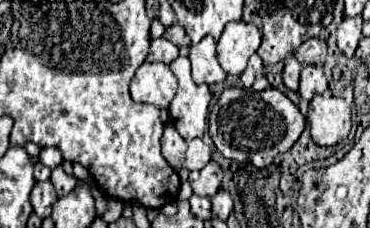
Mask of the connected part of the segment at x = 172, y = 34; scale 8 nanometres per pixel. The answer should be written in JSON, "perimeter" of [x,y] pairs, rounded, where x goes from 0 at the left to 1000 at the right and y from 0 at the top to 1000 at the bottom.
{"perimeter":[[[462,110],[462,118],[451,118],[441,162],[446,162],[446,171],[457,171],[462,189],[473,189],[478,206],[516,197],[516,180],[505,171],[505,145],[500,145],[500,136],[495,136],[495,118],[484,118],[484,110]]]}

